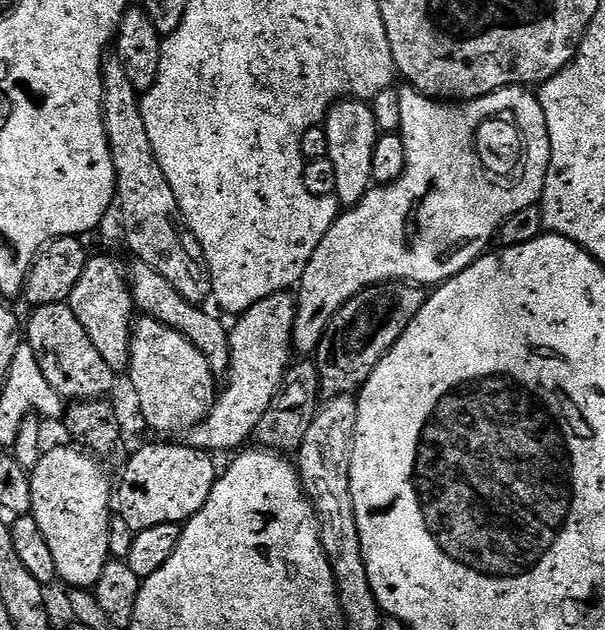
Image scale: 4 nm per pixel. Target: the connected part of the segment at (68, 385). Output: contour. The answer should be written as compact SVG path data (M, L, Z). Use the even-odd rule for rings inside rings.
M68 304L39 305L32 310L29 317L29 338L27 344L39 363L39 371L43 371L43 379L51 383L51 387L62 399L75 401L92 401L104 398L113 389L115 370L95 351L87 331Z

